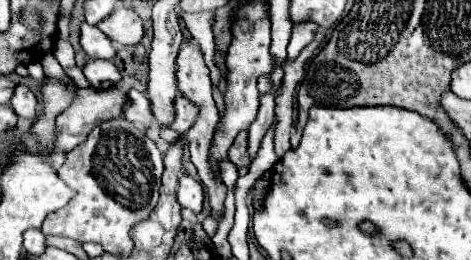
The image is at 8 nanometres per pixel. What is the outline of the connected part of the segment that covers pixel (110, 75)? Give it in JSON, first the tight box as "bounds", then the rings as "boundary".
{"bounds":[83,60,121,90],"boundary":[[[89,60],[83,66],[83,74],[93,90],[109,90],[113,82],[121,80],[121,74],[111,60]]]}

